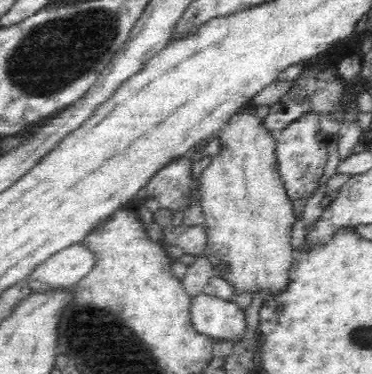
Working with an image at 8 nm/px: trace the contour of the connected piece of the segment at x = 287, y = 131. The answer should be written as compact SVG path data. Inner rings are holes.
M309 108L305 113L293 119L287 127L274 133L280 175L288 197L292 201L312 196L318 179L325 171L325 165L329 159L328 144L333 141L334 137L321 129L319 118L323 113L325 112L319 108Z

